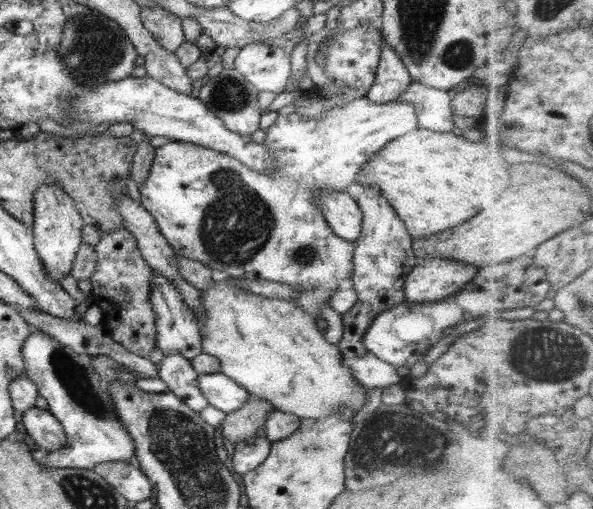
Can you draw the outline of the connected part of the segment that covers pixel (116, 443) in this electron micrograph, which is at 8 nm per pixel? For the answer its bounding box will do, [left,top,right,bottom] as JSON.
[21,327,137,469]

